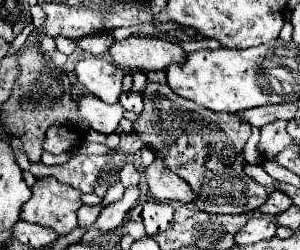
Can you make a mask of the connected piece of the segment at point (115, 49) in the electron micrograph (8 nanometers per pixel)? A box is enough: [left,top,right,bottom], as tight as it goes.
[109,35,187,71]

